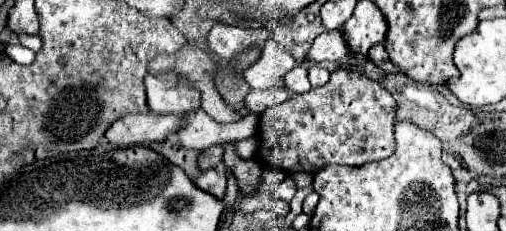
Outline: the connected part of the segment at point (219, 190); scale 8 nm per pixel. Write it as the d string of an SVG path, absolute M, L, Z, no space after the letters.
M208 169L196 179L196 185L204 191L210 191L214 197L222 199L226 193L226 175L218 173L216 169Z

